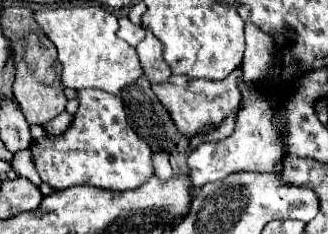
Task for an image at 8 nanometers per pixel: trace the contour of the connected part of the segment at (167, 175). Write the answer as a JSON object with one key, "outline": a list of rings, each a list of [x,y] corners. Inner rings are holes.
{"outline":[[[158,150],[154,152],[152,160],[154,160],[154,173],[159,177],[161,182],[168,182],[174,176],[173,169],[168,162],[168,152],[166,150]]]}

